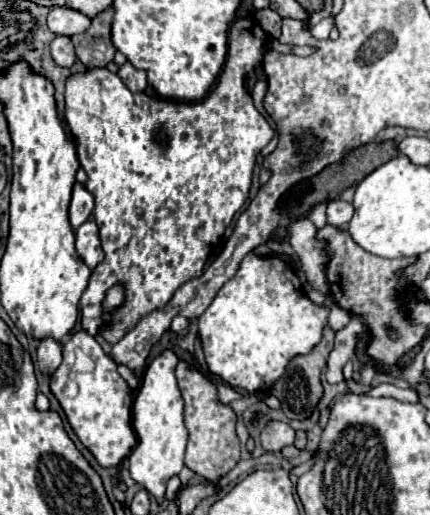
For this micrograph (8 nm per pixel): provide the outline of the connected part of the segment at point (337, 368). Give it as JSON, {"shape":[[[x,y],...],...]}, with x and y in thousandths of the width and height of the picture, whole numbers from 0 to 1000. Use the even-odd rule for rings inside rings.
{"shape":[[[823,614],[814,621],[814,629],[795,641],[781,645],[781,664],[777,664],[777,680],[767,683],[763,695],[763,718],[758,718],[758,738],[763,746],[786,746],[800,738],[795,730],[795,715],[800,707],[819,695],[823,687],[823,672],[828,672],[828,652],[837,645],[847,645],[847,621],[837,614]]]}

